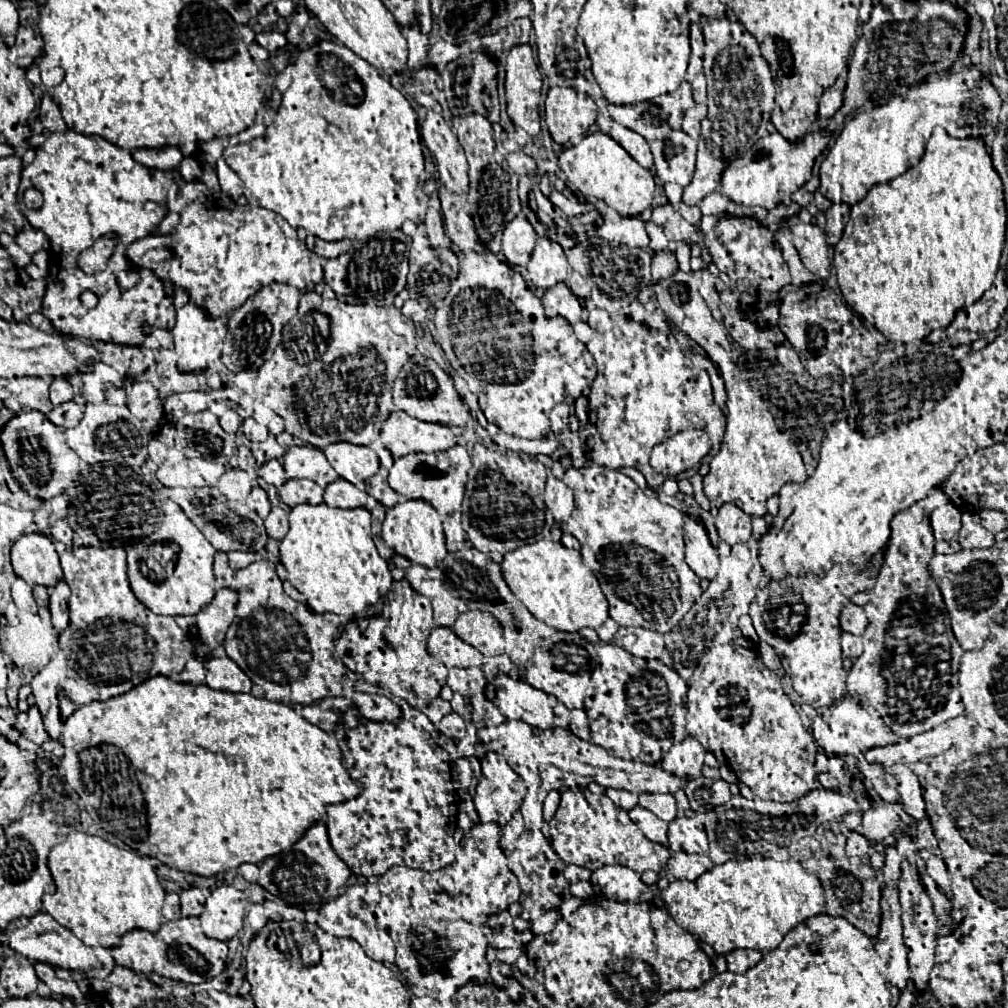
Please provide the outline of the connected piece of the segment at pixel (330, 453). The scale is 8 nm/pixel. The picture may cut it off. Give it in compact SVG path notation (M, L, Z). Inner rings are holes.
M336 442L336 444L326 446L322 452L326 454L326 460L330 462L330 466L338 474L338 478L342 478L354 486L360 486L356 487L364 498L364 506L360 507L371 512L378 502L368 494L365 484L380 468L380 460L374 454L374 450L370 450L366 446L354 446L348 442Z

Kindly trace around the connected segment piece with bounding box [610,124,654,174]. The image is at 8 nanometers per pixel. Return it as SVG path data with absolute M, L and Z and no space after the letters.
M612 124L610 138L614 138L648 174L654 174L654 156L640 134L636 134L628 128L622 128L618 124Z

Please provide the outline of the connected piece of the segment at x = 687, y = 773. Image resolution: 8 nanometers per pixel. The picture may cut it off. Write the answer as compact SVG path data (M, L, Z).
M686 738L684 742L678 742L668 750L662 760L662 768L684 780L696 778L702 774L704 754L704 748L696 740Z

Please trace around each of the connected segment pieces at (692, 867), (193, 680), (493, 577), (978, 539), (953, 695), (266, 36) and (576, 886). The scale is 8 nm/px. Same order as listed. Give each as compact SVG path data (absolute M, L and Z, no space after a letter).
M676 852L672 858L672 872L678 878L696 882L706 870L712 868L712 862L706 854L690 854L690 852Z
M190 660L190 662L186 664L186 670L178 676L178 680L180 680L180 682L188 682L188 684L204 684L204 680L206 680L206 670L204 670L204 666L202 666L200 662Z
M474 548L456 552L456 554L448 554L446 560L434 570L428 570L422 566L412 566L406 574L406 580L412 590L430 598L430 602L434 606L434 624L436 626L452 628L454 622L468 610L488 612L490 616L494 616L504 630L506 654L510 656L512 664L516 664L516 666L520 666L524 660L528 660L532 656L534 648L540 642L544 642L546 638L550 638L550 634L554 634L554 630L550 626L536 620L518 602L518 598L510 592L510 588L506 586L502 574L500 574L500 566L494 564L488 554L482 554Z
M964 522L958 542L962 548L990 548L994 544L994 536L988 530L984 530L980 524L970 528L968 522Z
M936 486L926 498L892 518L892 540L874 580L872 598L864 606L870 646L860 658L856 658L848 674L848 686L854 696L868 710L874 710L892 734L900 738L910 738L964 714L958 690L958 670L964 650L950 628L942 594L928 570L928 562L936 554L930 512L946 502L944 488Z
M262 32L256 36L256 44L274 52L274 50L286 46L286 36L282 32Z
M580 881L577 883L570 884L570 892L572 896L587 899L593 896L594 890L590 882Z

